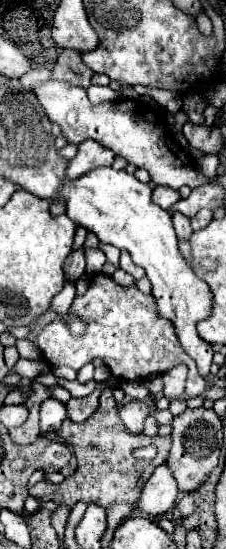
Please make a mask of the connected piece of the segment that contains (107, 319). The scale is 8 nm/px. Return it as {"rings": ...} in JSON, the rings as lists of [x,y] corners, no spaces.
{"rings":[[[99,273],[91,279],[87,293],[77,295],[73,299],[73,309],[87,325],[87,331],[79,339],[71,335],[63,319],[55,319],[53,323],[49,323],[37,339],[43,359],[49,365],[53,367],[69,365],[71,369],[79,371],[83,365],[99,357],[111,369],[113,377],[121,381],[137,381],[137,379],[145,379],[147,375],[167,373],[175,365],[183,363],[189,369],[187,389],[185,389],[187,397],[197,397],[205,391],[207,383],[197,373],[195,361],[191,361],[191,357],[187,357],[187,353],[179,345],[175,327],[171,325],[171,321],[157,317],[155,297],[141,293],[135,285],[121,287],[119,283],[113,281],[113,277]]]}

